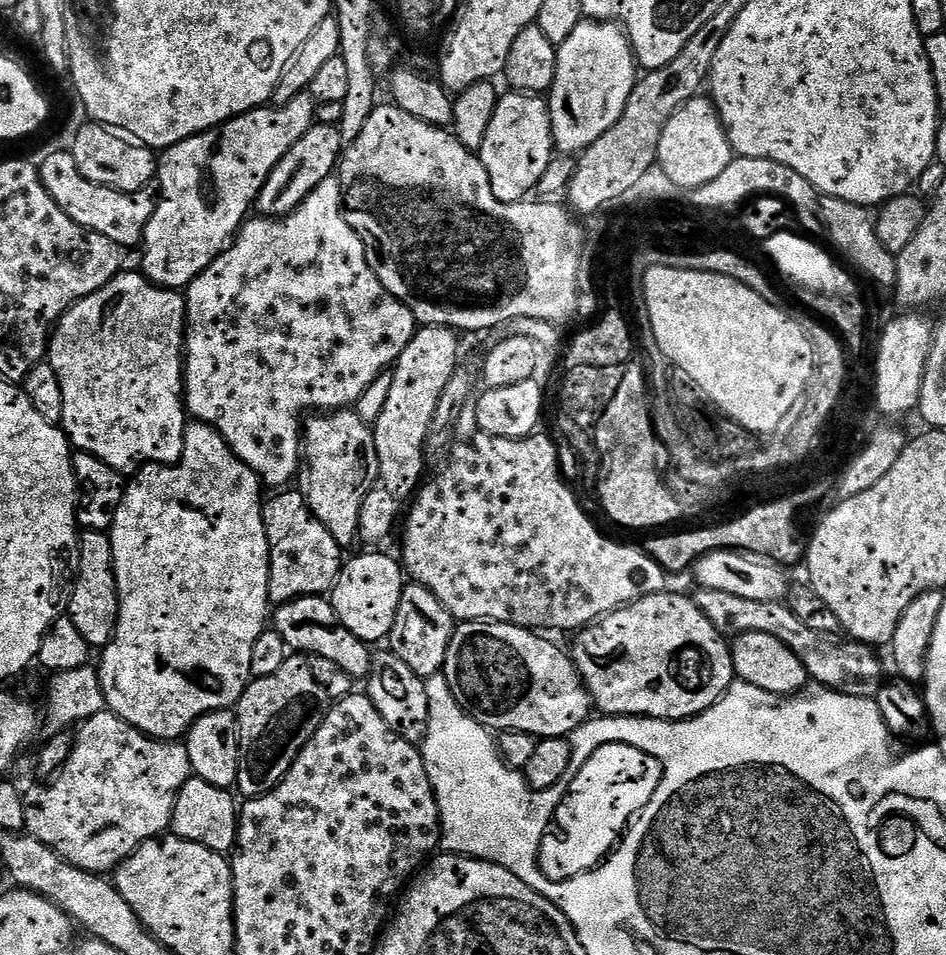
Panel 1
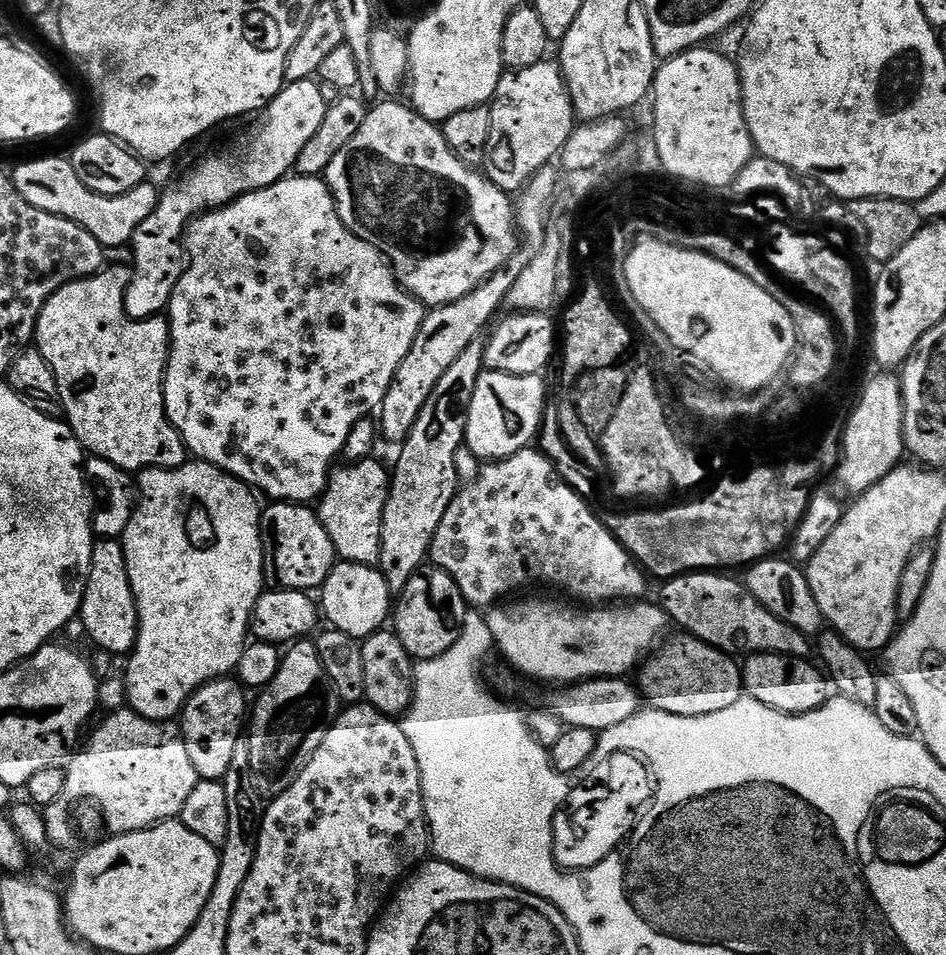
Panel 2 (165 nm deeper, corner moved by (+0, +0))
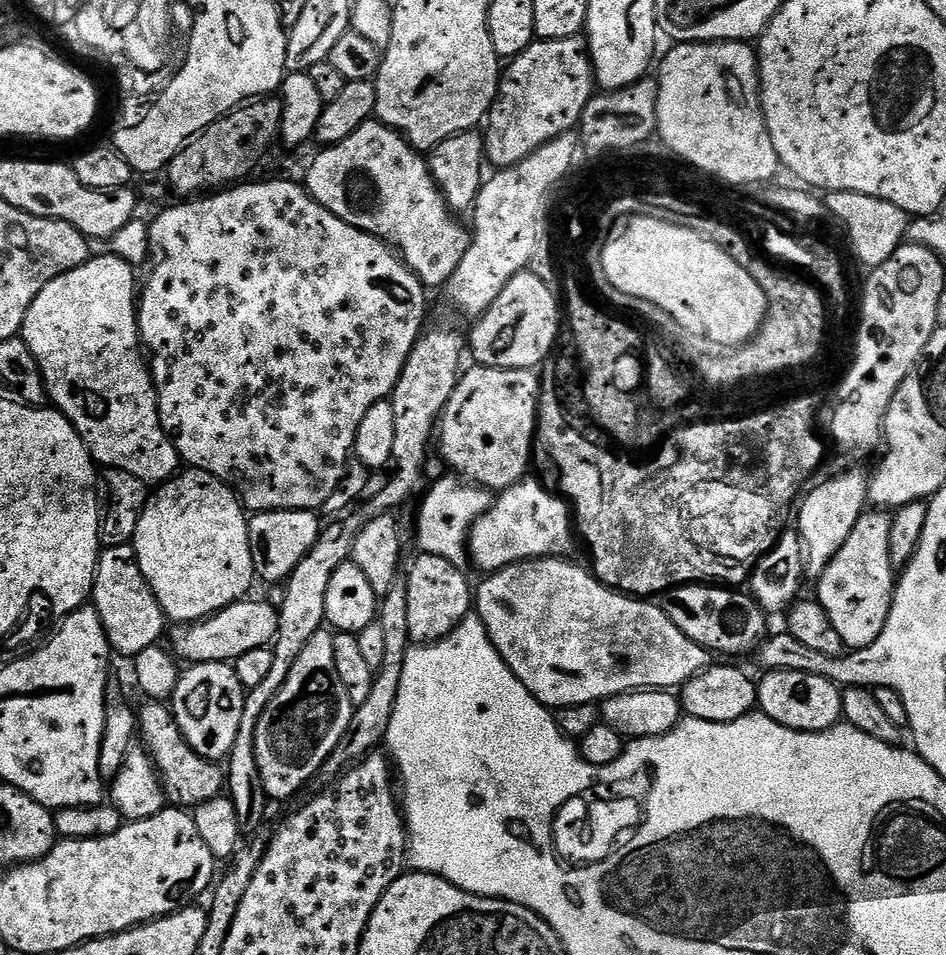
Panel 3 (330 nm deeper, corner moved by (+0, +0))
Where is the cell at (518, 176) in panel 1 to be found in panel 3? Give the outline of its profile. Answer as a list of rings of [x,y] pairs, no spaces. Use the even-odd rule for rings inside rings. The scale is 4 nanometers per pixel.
[[[583,39],[533,41],[503,69],[500,90],[482,132],[487,163],[496,170],[509,168],[563,132],[573,131],[595,88],[595,73]]]

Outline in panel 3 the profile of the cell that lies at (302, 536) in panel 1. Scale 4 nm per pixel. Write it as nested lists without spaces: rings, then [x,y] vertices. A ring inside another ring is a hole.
[[[277,508],[275,512],[255,513],[248,521],[250,558],[254,558],[257,577],[268,584],[283,585],[288,575],[310,554],[322,531],[321,517],[307,508]]]

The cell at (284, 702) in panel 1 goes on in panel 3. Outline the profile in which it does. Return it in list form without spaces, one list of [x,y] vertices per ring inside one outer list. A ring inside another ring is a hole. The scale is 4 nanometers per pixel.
[[[322,630],[306,642],[302,654],[298,654],[298,662],[294,662],[282,690],[274,694],[270,706],[266,706],[266,714],[258,722],[256,731],[256,757],[258,770],[262,774],[262,786],[273,801],[288,800],[311,776],[319,773],[326,758],[332,756],[338,746],[342,734],[346,734],[346,726],[350,726],[353,706],[342,681],[338,678],[338,669],[334,667],[334,635],[331,631]]]

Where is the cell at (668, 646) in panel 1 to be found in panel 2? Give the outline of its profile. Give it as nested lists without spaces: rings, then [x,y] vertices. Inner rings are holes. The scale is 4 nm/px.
[[[687,634],[670,640],[649,656],[638,672],[639,691],[651,707],[675,716],[701,716],[726,710],[726,706],[734,706],[740,700],[742,668],[729,653]]]

